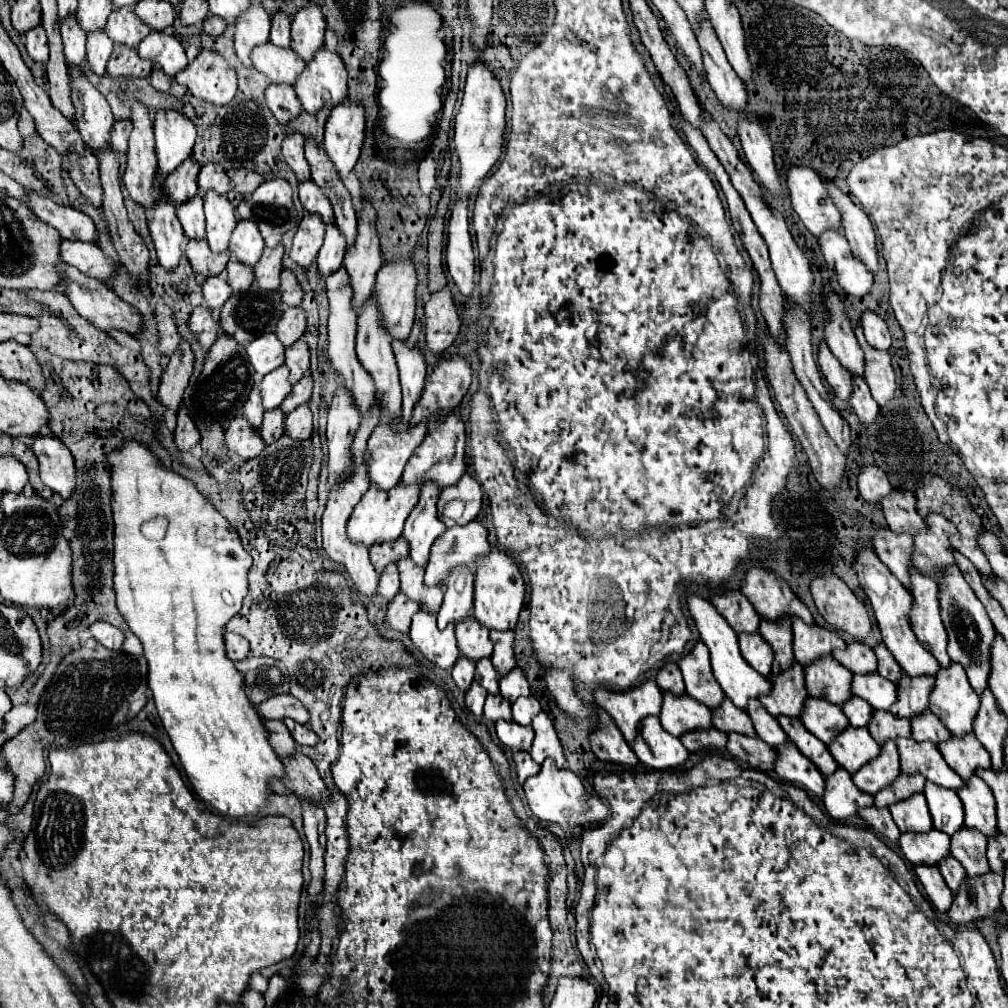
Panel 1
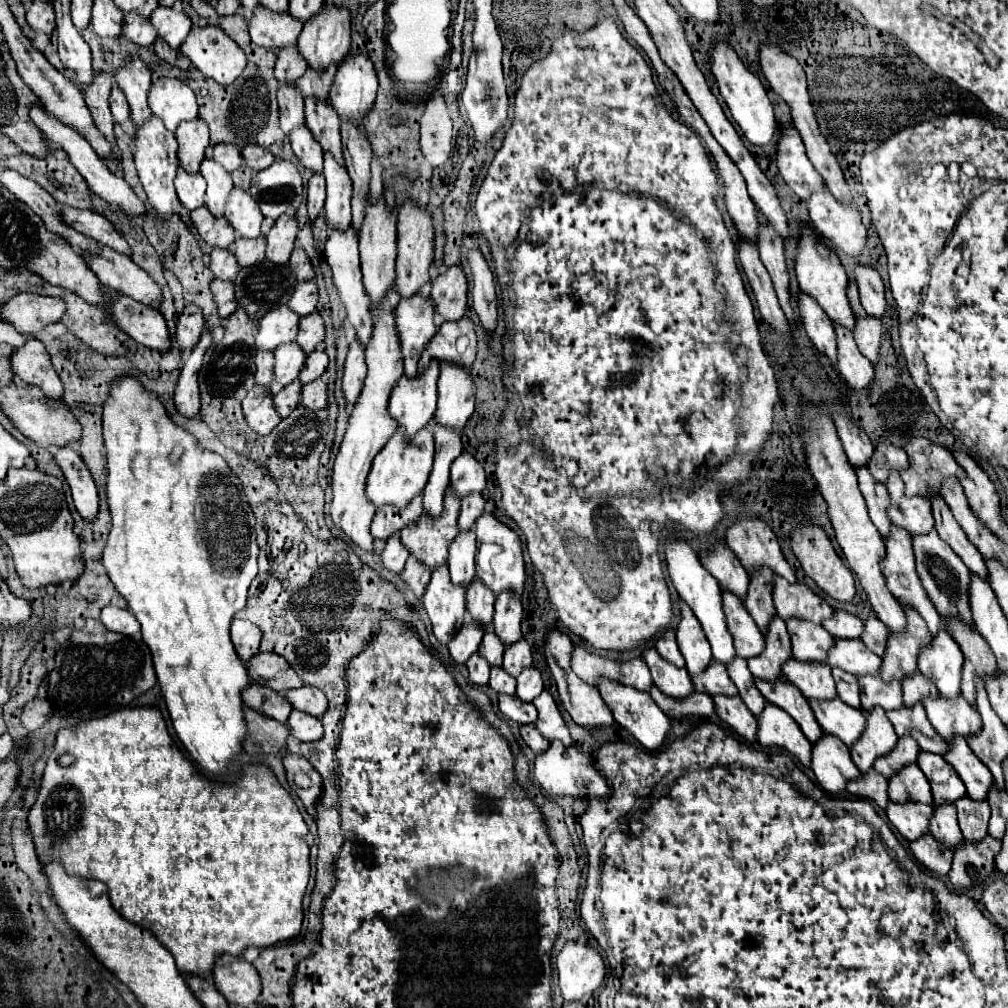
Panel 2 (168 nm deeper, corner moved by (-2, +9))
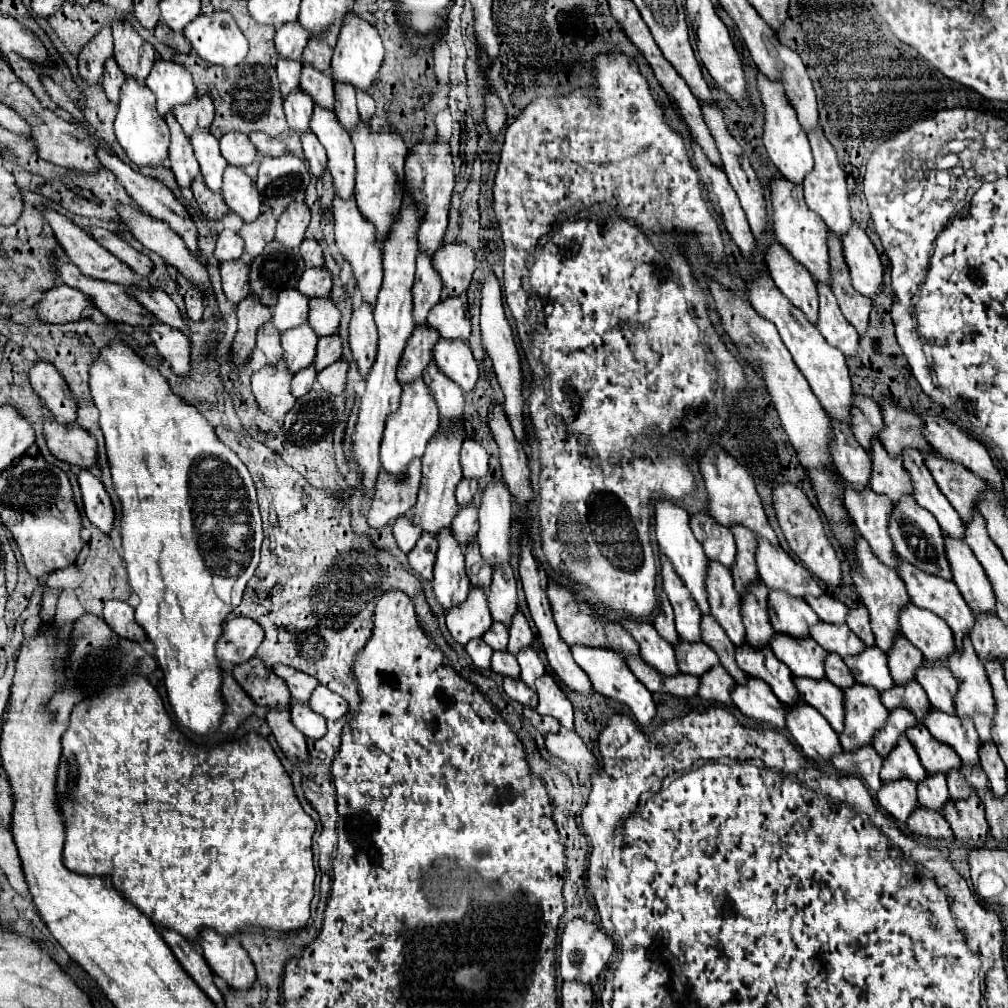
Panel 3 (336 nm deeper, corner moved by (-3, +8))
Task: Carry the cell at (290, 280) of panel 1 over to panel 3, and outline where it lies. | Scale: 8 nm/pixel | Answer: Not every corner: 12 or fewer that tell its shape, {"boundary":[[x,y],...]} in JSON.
{"boundary":[[316,239],[300,245],[306,267],[324,265],[322,247]]}

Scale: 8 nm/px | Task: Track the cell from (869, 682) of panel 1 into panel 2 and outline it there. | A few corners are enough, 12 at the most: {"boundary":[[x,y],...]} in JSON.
{"boundary":[[837,640],[827,662],[881,676],[881,658],[859,640]]}

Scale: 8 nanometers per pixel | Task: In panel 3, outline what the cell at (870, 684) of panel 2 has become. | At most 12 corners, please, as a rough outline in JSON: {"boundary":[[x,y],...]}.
{"boundary":[[878,647],[844,663],[858,683],[886,691],[894,685]]}

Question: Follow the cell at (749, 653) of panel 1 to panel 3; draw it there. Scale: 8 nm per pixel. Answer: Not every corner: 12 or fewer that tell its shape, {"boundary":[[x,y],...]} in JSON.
{"boundary":[[708,561],[714,619],[734,645],[746,641],[740,595],[728,567]]}

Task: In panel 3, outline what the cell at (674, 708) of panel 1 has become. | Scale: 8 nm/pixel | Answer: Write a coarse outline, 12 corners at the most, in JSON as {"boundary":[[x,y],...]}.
{"boundary":[[622,619],[640,655],[662,675],[678,673],[672,645],[652,623]]}

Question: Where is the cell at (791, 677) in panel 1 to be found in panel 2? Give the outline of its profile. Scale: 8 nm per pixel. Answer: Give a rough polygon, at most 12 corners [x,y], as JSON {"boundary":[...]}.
{"boundary":[[773,618],[765,652],[749,670],[765,682],[785,680],[791,658],[787,626]]}

